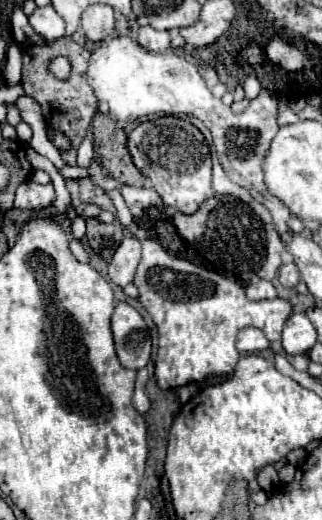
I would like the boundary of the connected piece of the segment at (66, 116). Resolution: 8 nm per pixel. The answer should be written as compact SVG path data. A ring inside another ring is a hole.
M70 37L56 39L56 41L50 41L46 45L22 43L18 47L22 53L22 87L24 87L24 93L34 97L38 101L38 105L42 107L44 119L48 123L48 133L64 131L64 135L68 135L68 141L72 143L72 147L68 151L62 151L60 155L66 161L66 165L74 167L78 145L86 137L92 117L98 113L98 99L86 83L86 69L88 69L88 61L90 61L90 51L86 47L80 47L78 43L74 43ZM58 55L66 55L72 61L72 75L68 81L58 81L48 71L48 61L52 57L58 57Z

